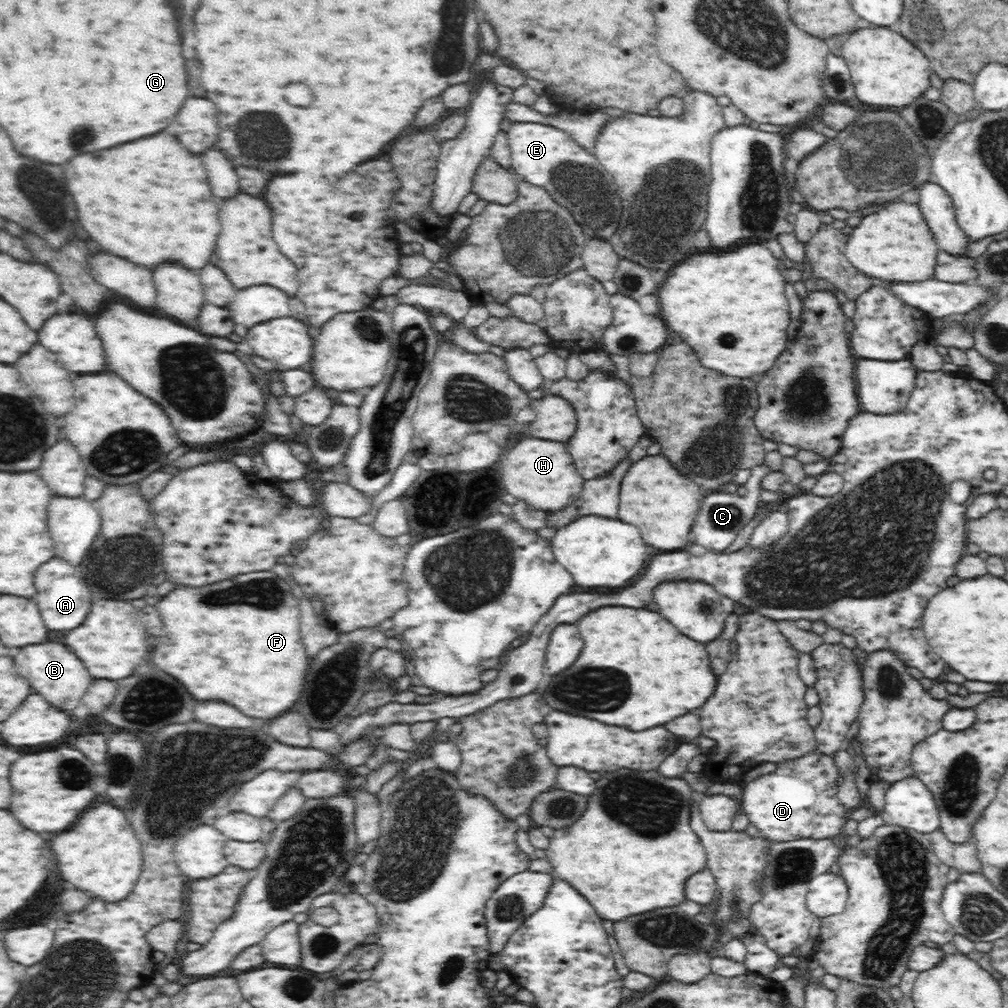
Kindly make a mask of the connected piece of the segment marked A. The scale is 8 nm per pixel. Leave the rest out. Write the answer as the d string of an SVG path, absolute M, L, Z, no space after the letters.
M51 558L35 572L35 587L37 593L32 599L38 605L48 630L54 630L54 632L73 631L87 619L90 606L93 603L94 592L86 586L78 566L72 566L60 558Z

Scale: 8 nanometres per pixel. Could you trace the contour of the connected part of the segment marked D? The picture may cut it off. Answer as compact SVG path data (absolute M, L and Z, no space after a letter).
M812 752L800 759L778 763L777 769L768 775L760 775L753 781L744 784L740 807L748 816L749 823L756 826L762 838L772 843L789 843L802 839L831 839L844 829L850 811L840 803L837 797L835 780L838 769L835 769L832 756Z

